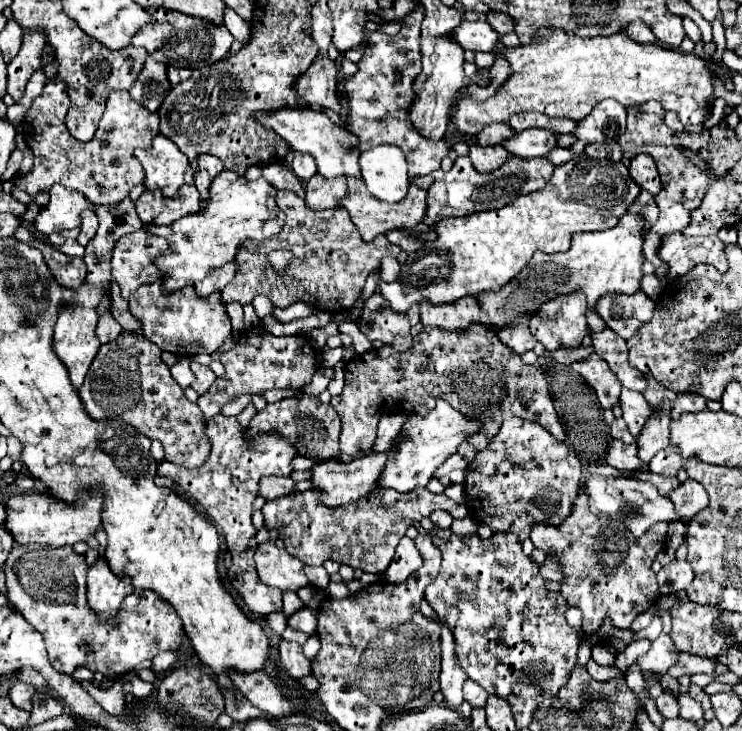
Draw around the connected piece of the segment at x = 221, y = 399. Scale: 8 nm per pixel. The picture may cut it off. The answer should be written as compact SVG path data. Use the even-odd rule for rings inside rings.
M264 326L248 328L236 346L228 352L220 354L220 362L224 364L224 376L216 378L212 388L198 398L198 408L210 420L216 416L224 404L242 396L242 394L262 394L272 388L300 388L310 384L312 374L318 370L318 352L306 336L274 336Z

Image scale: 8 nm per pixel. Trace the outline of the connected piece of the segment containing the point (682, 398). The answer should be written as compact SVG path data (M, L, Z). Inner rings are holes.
M680 394L672 404L672 418L680 418L684 412L698 412L706 408L706 400L700 394Z

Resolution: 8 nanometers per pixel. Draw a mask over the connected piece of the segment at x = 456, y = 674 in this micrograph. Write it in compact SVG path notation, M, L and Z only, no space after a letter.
M424 602L422 608L426 610L426 616L432 618L434 622L440 624L440 648L442 648L442 670L440 670L440 686L442 686L442 694L446 698L446 704L454 710L460 708L464 696L462 696L462 684L466 682L466 674L460 668L456 654L454 654L454 636L450 632L450 628L436 616L436 612Z

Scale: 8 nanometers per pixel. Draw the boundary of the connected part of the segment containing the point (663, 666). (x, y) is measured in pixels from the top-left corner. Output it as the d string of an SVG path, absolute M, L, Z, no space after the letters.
M664 632L652 642L650 650L638 660L638 664L640 664L640 668L644 672L656 670L660 674L666 674L668 668L674 666L676 662L678 662L678 650L672 644L672 638L668 634L664 634Z

